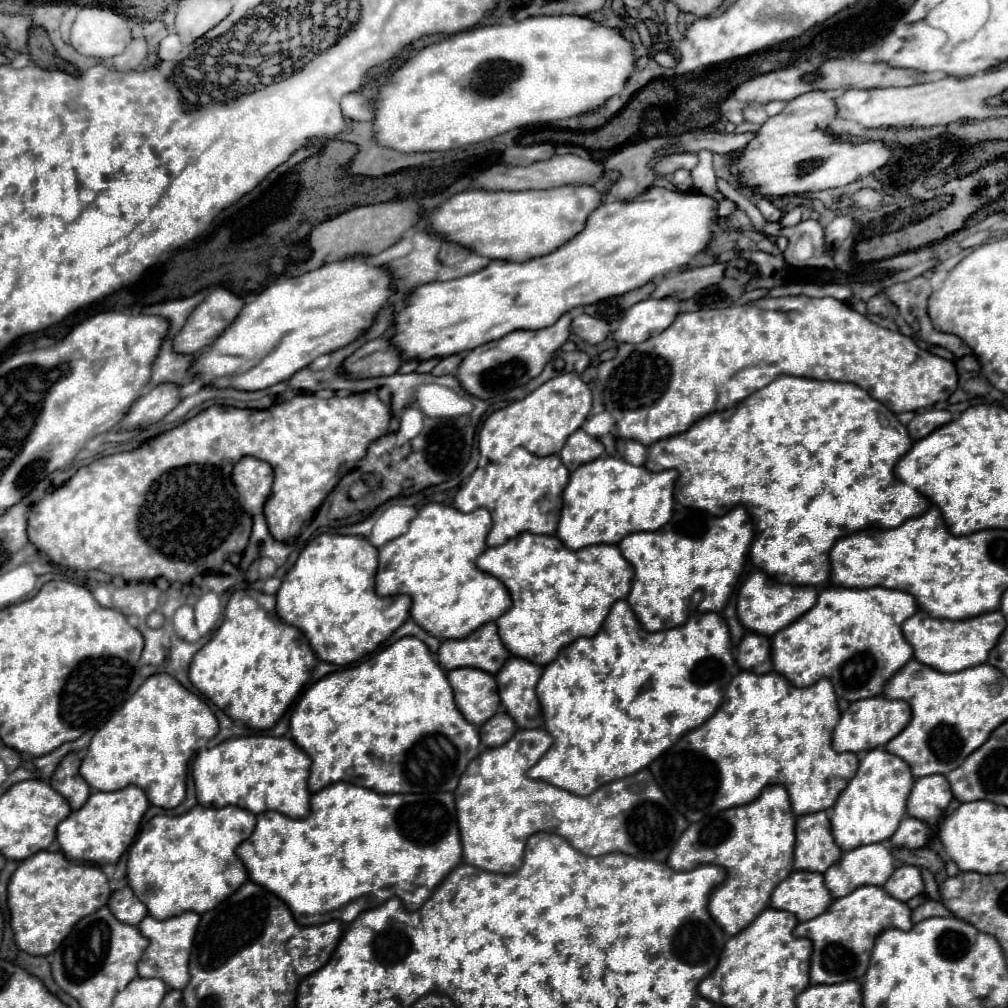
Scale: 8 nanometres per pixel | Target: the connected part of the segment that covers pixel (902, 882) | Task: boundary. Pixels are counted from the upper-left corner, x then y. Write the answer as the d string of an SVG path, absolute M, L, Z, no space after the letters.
M908 864L896 868L894 874L888 878L888 882L884 884L884 890L902 902L910 900L912 896L916 896L924 890L920 870L916 866L908 866Z

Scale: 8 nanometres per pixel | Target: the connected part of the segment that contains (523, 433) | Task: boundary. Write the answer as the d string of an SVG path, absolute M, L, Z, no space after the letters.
M564 372L540 388L530 392L526 398L496 410L486 418L478 434L480 454L490 462L502 462L516 446L524 446L536 456L558 454L572 432L576 432L586 420L592 408L592 392L588 384L576 372Z

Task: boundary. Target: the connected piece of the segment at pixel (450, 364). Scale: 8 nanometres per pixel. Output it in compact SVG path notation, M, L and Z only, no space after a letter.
M454 354L454 356L446 356L446 358L442 358L442 360L432 368L432 374L436 374L436 376L456 374L456 368L458 368L460 360L462 360L462 356L458 356L458 354Z

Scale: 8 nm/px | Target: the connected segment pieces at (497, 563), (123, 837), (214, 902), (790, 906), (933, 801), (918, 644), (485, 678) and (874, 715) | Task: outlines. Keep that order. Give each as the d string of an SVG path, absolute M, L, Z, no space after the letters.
M524 532L502 546L488 548L478 558L478 568L504 582L504 586L512 596L514 602L512 608L496 620L498 634L504 646L514 656L530 660L540 666L552 662L558 656L558 652L564 646L572 644L576 638L598 634L612 604L616 600L626 598L632 588L632 564L620 554L618 546L600 544L600 546L586 546L580 550L568 550L556 536L538 536L532 532Z
M126 786L116 792L92 792L88 802L72 812L58 826L58 842L68 860L92 862L98 866L116 864L120 856L130 848L138 834L142 816L146 814L150 802L138 786Z
M196 804L182 816L154 816L146 822L128 852L128 884L134 894L148 906L150 916L164 920L184 912L204 914L216 908L228 894L234 894L246 880L246 866L236 856L236 846L244 842L256 826L256 814L240 808L240 806L224 806L224 808L206 808Z
M808 870L792 872L772 892L772 908L792 912L800 922L816 918L832 904L832 894L824 886L824 876Z
M932 774L922 776L914 782L914 788L908 798L908 816L920 818L922 822L940 822L944 808L952 800L952 790L946 776Z
M918 610L914 616L910 616L902 624L902 632L910 646L914 648L914 658L930 668L936 668L940 672L958 672L966 670L978 664L984 664L988 660L990 650L996 646L1002 630L1006 626L1006 620L1002 612L988 612L982 616L966 618L966 620L944 620L944 618L932 618L924 610Z
M460 668L448 672L450 686L454 690L454 700L464 718L476 726L492 718L500 706L496 678L484 674L484 670Z
M874 696L860 702L852 702L834 728L832 746L836 752L856 752L856 754L874 750L890 742L896 734L900 734L904 726L910 722L910 718L912 718L912 710L904 700L888 700L884 696Z

